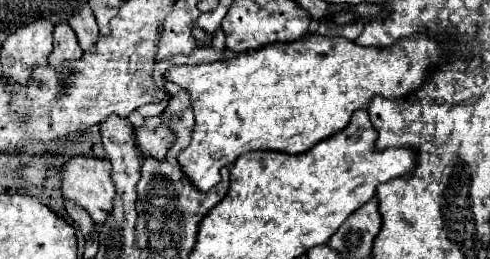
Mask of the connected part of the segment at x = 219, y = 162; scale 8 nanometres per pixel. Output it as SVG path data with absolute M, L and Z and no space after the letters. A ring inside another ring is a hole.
M423 30L399 40L391 48L359 46L347 38L323 38L313 34L295 42L273 42L271 46L263 46L263 50L249 50L247 54L237 54L211 64L171 66L165 72L165 78L189 92L195 112L193 140L179 154L179 164L187 178L205 192L221 180L219 170L223 166L231 166L247 152L279 150L287 154L301 154L319 140L341 132L349 124L351 114L359 108L367 108L371 98L381 96L387 100L399 100L415 92L415 88L419 88L431 72L435 72L441 64L451 62L449 56L455 56L453 46Z

